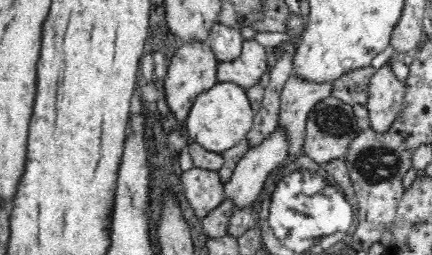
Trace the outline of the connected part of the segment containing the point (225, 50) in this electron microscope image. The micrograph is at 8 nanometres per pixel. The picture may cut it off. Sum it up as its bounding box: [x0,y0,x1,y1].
[206,23,244,62]

